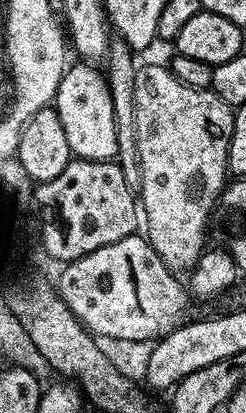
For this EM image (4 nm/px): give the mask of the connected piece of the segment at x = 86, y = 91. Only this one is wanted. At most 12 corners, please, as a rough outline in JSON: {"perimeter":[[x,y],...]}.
{"perimeter":[[66,66],[55,110],[78,159],[118,158],[106,76]]}

